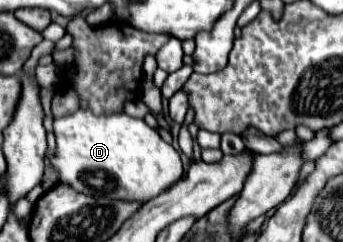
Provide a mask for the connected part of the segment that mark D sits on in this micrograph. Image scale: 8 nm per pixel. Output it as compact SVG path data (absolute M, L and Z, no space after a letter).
M79 108L73 114L55 118L53 132L57 138L57 156L51 160L61 176L61 182L77 188L77 192L89 196L107 196L117 200L141 200L147 202L149 198L157 196L171 184L175 184L183 176L183 166L177 150L167 144L157 130L147 126L143 120L133 118L125 112L113 114L93 114L89 108Z

